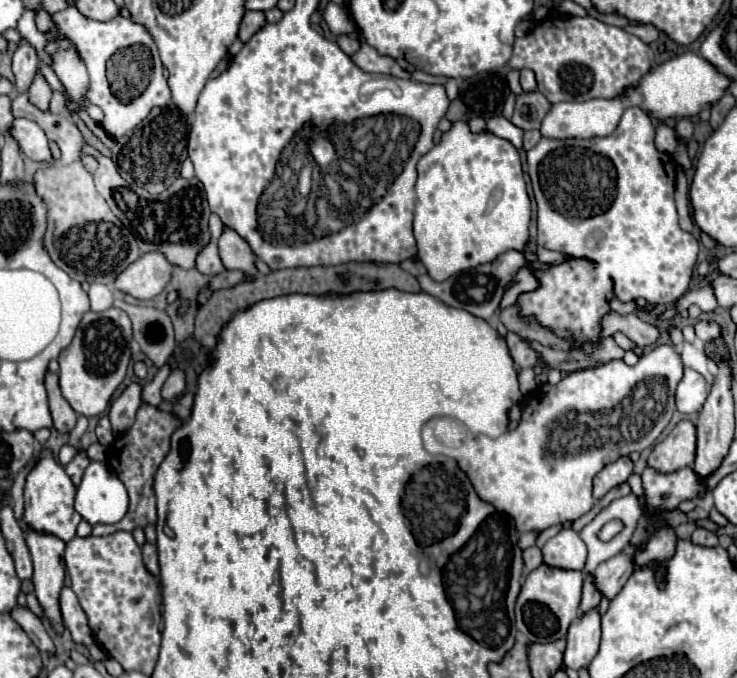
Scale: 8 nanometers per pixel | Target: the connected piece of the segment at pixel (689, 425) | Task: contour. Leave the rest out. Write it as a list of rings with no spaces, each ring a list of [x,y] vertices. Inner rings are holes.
[[[680,421],[670,435],[660,441],[648,457],[648,465],[670,473],[682,467],[692,467],[696,457],[696,427],[692,421]]]

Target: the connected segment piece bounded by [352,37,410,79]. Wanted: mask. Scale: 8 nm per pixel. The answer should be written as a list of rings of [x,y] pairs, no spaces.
[[[358,37],[360,49],[352,57],[352,61],[366,73],[382,73],[382,75],[394,75],[400,79],[410,79],[410,73],[404,71],[396,59],[380,55],[376,49],[372,49],[363,37]]]

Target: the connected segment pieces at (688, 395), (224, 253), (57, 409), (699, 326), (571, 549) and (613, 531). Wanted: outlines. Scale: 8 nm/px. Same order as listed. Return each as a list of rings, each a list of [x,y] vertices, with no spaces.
[[[684,369],[684,377],[676,389],[676,409],[680,413],[698,413],[708,397],[706,381],[700,373]]]
[[[224,227],[224,233],[218,241],[218,249],[220,249],[220,259],[228,271],[246,273],[248,281],[256,279],[256,255],[238,233]]]
[[[48,373],[46,375],[46,391],[48,391],[48,403],[50,403],[54,429],[58,433],[70,433],[70,429],[74,429],[74,421],[78,419],[78,415],[68,405],[68,401],[60,395],[58,375],[56,373]]]
[[[696,321],[694,331],[696,331],[696,337],[702,341],[712,341],[720,335],[720,327],[714,321]]]
[[[562,529],[542,547],[544,563],[558,569],[582,569],[586,563],[586,545],[572,529]]]
[[[610,521],[602,527],[602,531],[598,533],[598,537],[602,537],[602,541],[610,541],[610,537],[618,535],[622,531],[622,521]]]

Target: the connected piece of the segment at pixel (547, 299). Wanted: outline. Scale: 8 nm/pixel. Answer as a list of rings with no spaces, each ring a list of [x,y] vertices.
[[[566,259],[562,263],[552,263],[548,269],[534,269],[538,287],[528,293],[520,293],[516,305],[522,317],[534,317],[544,329],[552,331],[556,337],[572,343],[576,349],[588,343],[600,343],[602,319],[608,315],[610,301],[614,299],[614,281],[606,275],[594,261],[586,259]]]

